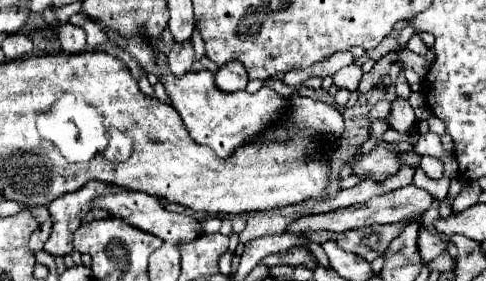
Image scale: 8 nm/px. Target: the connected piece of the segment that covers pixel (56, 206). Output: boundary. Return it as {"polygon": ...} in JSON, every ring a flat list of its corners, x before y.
{"polygon":[[89,183,81,191,75,191,73,195,61,195,61,199,55,199,49,205,49,213,55,219,55,225,53,225,51,237,43,249,47,253,51,253,53,257,69,255,73,251,73,233,83,223,83,219,89,211,91,199,103,191,115,191,115,189,117,187,113,187,113,185]]}

